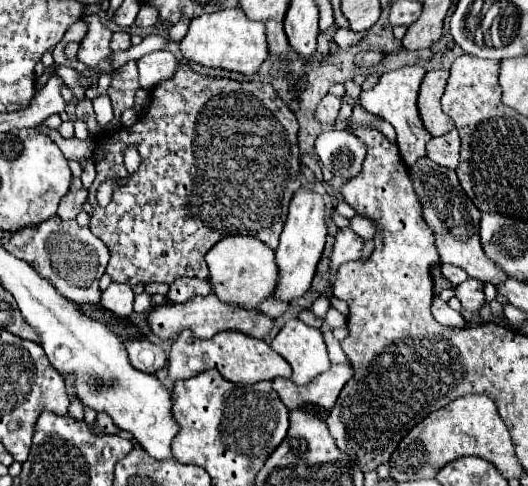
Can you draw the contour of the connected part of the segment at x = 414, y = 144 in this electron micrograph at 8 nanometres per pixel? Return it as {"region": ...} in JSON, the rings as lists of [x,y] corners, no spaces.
{"region":[[[406,65],[406,67],[400,67],[400,69],[394,69],[394,71],[386,71],[380,75],[378,83],[370,89],[370,91],[362,91],[360,95],[360,103],[366,111],[386,119],[394,129],[396,129],[396,145],[400,149],[400,155],[404,159],[406,165],[414,163],[418,157],[426,155],[426,143],[428,139],[432,137],[422,119],[420,119],[420,113],[418,113],[418,105],[416,105],[416,99],[418,99],[418,89],[420,89],[420,83],[422,83],[422,77],[424,77],[424,69],[418,67],[418,65]]]}

